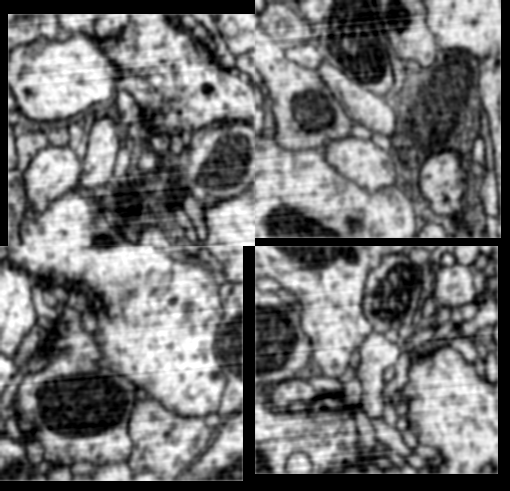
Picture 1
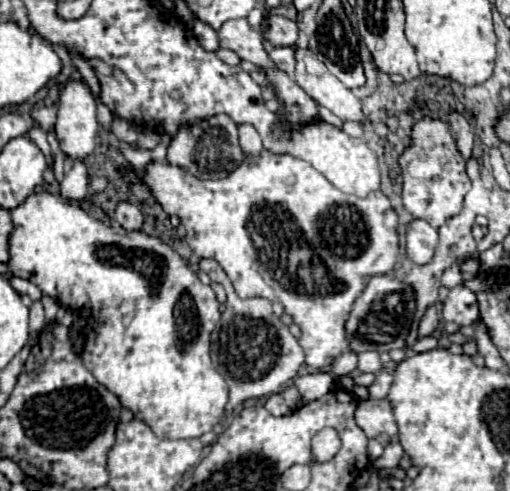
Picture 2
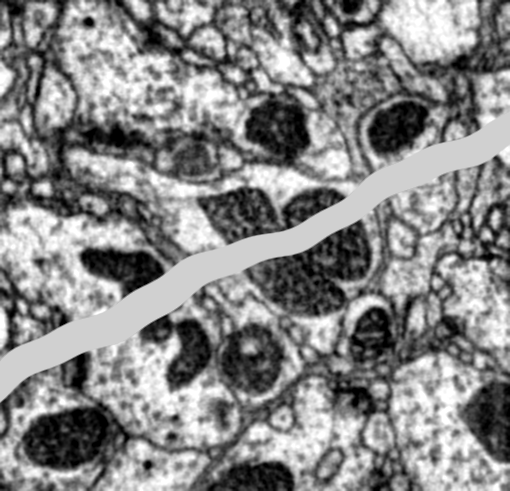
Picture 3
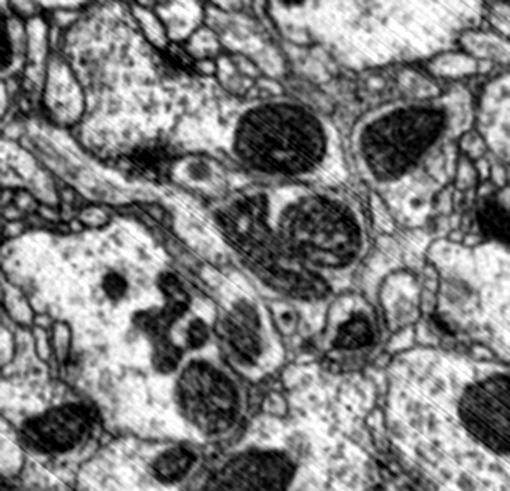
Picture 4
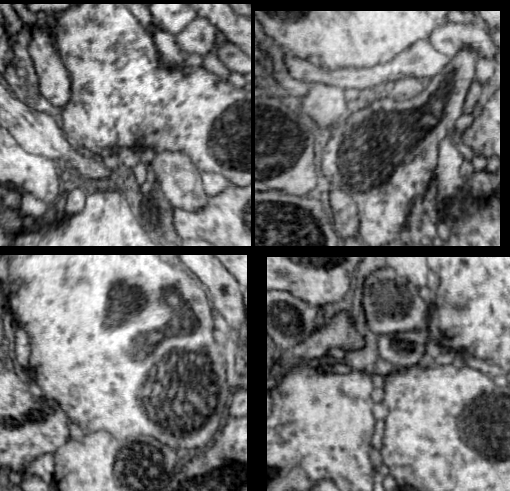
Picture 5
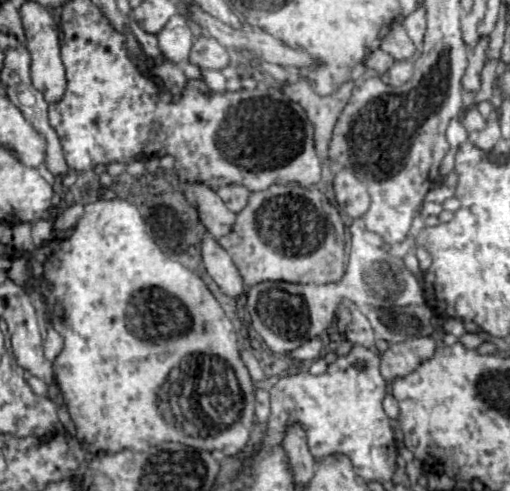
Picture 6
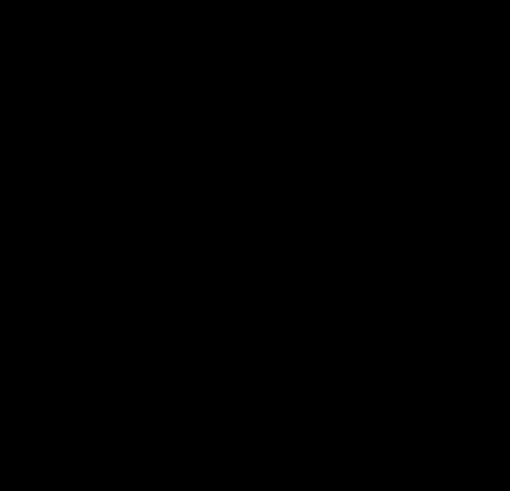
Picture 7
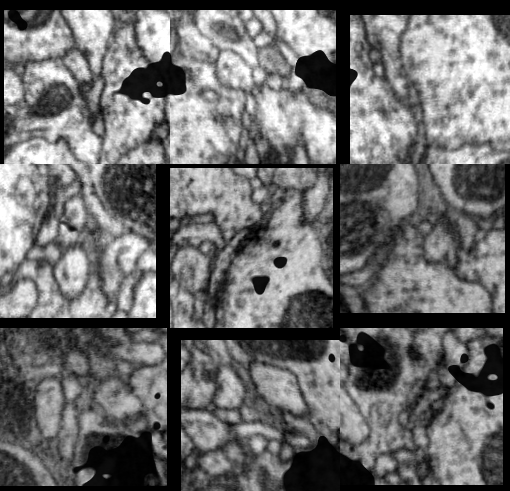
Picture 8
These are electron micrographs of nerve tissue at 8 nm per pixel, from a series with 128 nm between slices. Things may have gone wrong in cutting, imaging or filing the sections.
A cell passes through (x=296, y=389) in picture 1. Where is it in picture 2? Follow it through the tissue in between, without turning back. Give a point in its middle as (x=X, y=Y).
(x=275, y=406)

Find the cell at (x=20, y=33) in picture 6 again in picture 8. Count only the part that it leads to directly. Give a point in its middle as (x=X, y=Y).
(x=76, y=62)

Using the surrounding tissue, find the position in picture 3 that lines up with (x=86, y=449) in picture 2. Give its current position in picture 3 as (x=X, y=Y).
(x=97, y=467)

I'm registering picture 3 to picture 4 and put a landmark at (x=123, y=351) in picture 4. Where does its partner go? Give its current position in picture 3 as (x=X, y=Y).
(x=131, y=363)

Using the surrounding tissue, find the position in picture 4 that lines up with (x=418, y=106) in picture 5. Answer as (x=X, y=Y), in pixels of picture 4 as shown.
(x=428, y=100)

